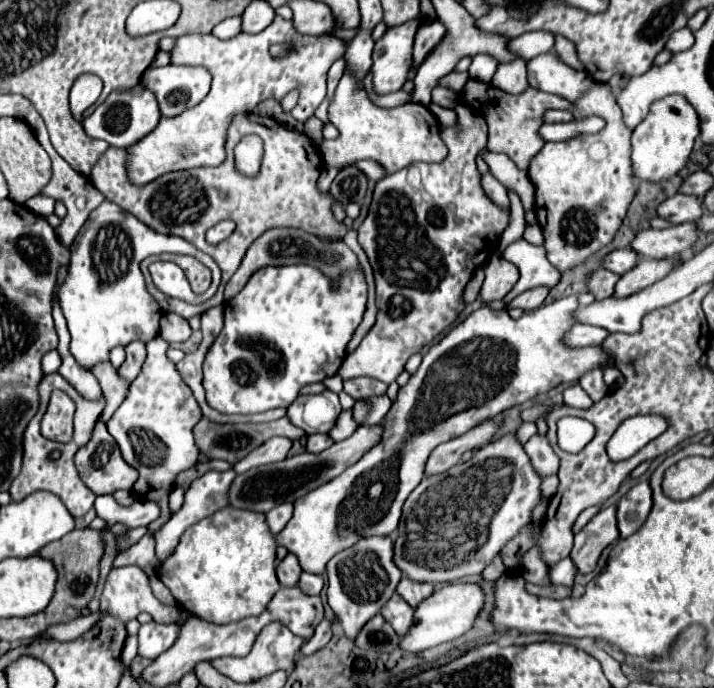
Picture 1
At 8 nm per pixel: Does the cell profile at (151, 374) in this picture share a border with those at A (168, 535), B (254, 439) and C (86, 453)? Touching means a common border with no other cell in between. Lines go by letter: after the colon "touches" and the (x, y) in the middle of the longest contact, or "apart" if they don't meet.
A: touches (155, 540)
B: touches (194, 435)
C: touches (122, 455)

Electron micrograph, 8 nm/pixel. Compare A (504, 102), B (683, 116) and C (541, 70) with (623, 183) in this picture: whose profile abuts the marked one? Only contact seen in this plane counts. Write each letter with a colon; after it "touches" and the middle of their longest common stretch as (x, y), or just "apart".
A: touches (534, 155)
B: touches (630, 157)
C: touches (585, 94)

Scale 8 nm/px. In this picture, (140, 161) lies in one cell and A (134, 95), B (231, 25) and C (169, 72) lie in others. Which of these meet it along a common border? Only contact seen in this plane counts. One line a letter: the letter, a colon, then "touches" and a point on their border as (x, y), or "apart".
A: touches (146, 135)
B: touches (230, 37)
C: touches (203, 98)

